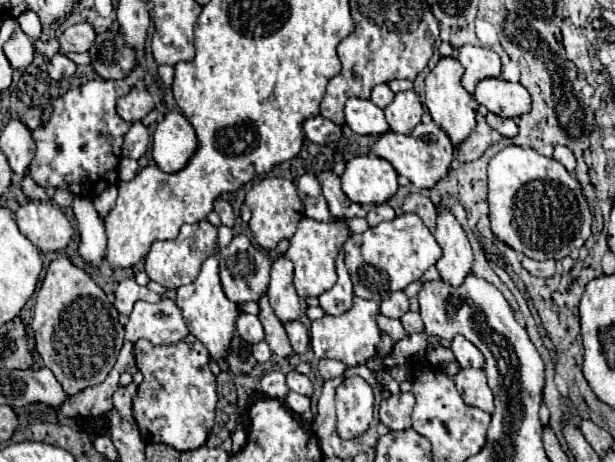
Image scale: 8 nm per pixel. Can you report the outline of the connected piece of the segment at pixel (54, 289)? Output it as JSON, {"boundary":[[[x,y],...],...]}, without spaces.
{"boundary":[[[66,255],[56,257],[46,271],[46,277],[36,293],[32,329],[36,337],[36,349],[44,359],[44,365],[54,373],[58,383],[62,385],[66,395],[76,395],[80,389],[88,385],[98,385],[110,373],[112,365],[116,363],[118,351],[124,343],[124,327],[118,321],[116,307],[108,301],[106,293],[94,283],[86,269],[76,267]]]}

